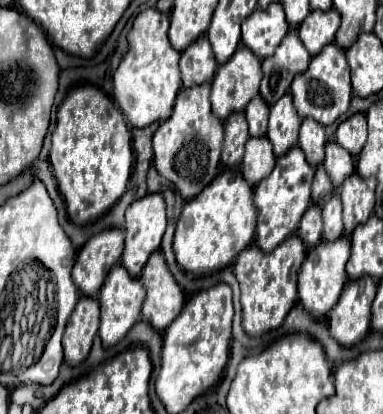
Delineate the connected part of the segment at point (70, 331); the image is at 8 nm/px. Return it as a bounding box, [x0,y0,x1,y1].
[63,295,99,365]

